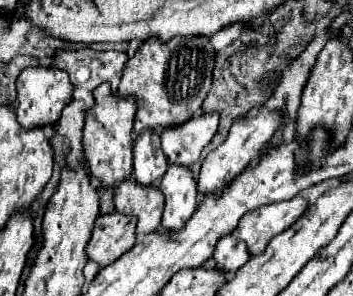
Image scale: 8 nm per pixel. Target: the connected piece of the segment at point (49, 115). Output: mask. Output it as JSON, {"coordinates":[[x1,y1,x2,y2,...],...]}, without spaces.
{"coordinates":[[29,67,23,69,17,77,17,119,23,127,39,127,47,123,57,123,61,117,61,111,69,101,73,99,73,83,69,81,69,75,61,69,53,67]]}

